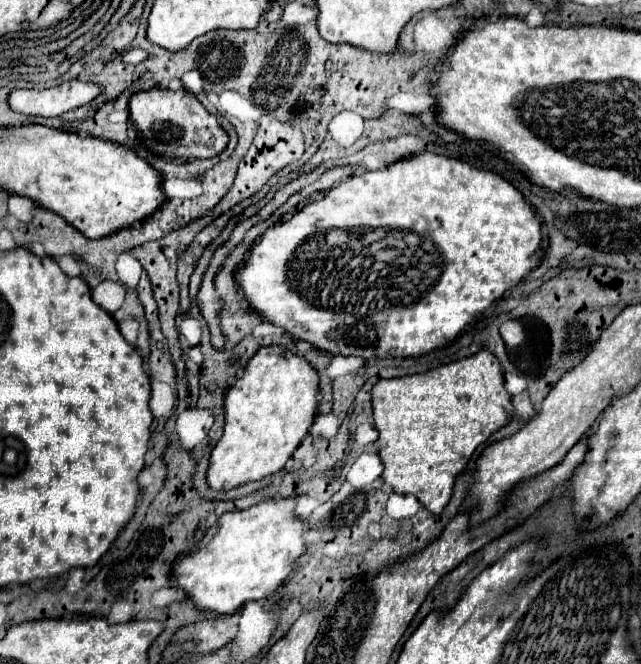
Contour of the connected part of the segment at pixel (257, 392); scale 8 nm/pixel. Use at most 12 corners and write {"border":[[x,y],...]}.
{"border":[[260,348],[224,394],[208,486],[282,470],[312,426],[318,376]]}

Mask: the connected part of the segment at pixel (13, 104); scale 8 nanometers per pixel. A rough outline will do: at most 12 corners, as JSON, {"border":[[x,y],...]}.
{"border":[[70,80],[12,90],[8,106],[28,116],[60,116],[92,102],[100,88]]}

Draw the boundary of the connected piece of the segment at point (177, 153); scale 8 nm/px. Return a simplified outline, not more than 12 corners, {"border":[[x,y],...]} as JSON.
{"border":[[188,90],[130,98],[130,122],[166,158],[212,158],[228,134]]}

